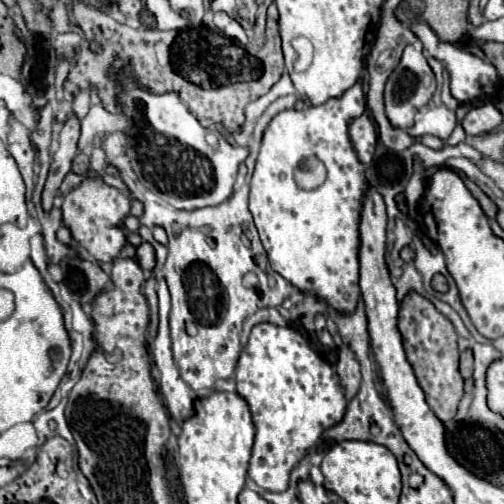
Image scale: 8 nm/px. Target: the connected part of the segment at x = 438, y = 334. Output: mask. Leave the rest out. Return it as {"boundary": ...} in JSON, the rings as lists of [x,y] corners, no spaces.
{"boundary":[[[411,291],[403,297],[399,305],[399,331],[403,333],[403,347],[407,361],[415,369],[419,387],[425,391],[431,411],[449,423],[457,415],[459,401],[463,397],[463,377],[459,373],[459,351],[457,351],[457,331],[453,323],[435,309],[435,305],[423,295]]]}

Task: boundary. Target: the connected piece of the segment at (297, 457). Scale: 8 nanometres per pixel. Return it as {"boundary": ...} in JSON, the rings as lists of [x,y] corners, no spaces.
{"boundary":[[[259,323],[251,329],[249,341],[235,365],[237,395],[243,397],[251,409],[255,423],[255,445],[249,461],[249,477],[263,489],[279,493],[289,487],[291,469],[313,451],[321,433],[343,419],[347,409],[345,389],[337,371],[319,355],[315,345],[295,327],[277,327],[273,323]]]}

